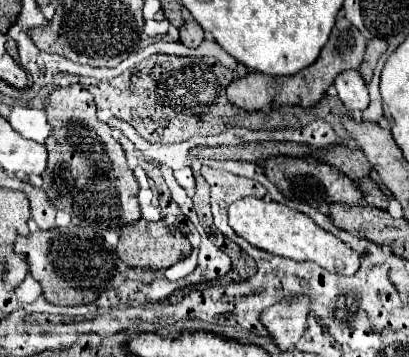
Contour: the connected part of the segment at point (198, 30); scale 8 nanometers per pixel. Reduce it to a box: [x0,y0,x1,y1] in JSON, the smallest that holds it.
[179,20,205,48]

